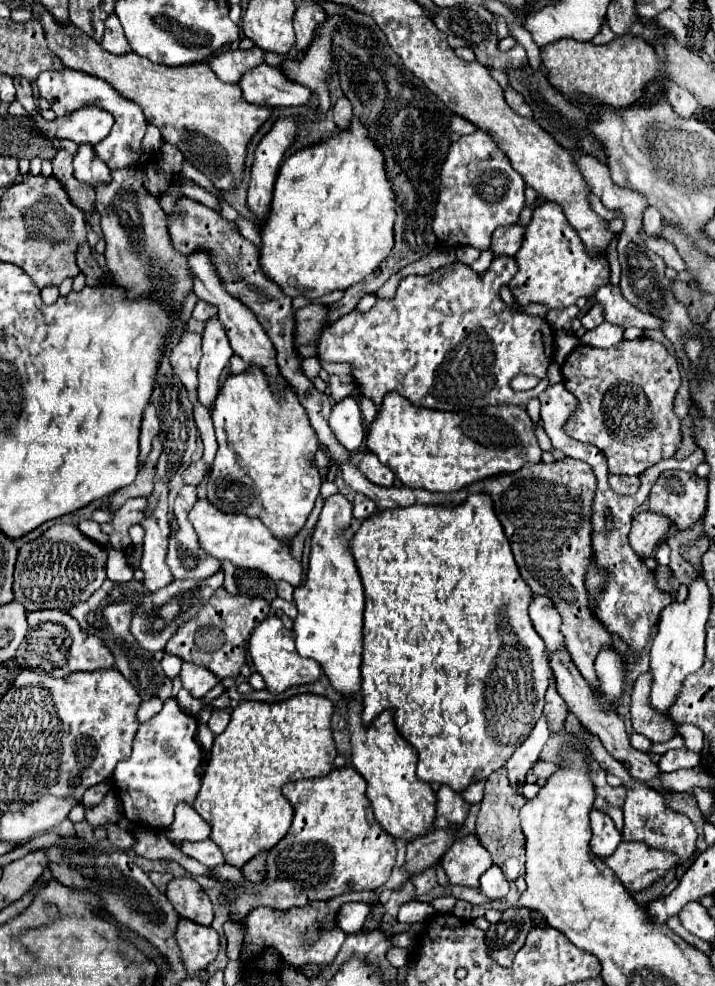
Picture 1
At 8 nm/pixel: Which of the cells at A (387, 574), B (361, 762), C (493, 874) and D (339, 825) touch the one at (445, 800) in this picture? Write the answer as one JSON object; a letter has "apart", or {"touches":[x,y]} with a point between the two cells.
{"A":{"touches":[451,787]},"B":{"touches":[436,810]},"C":"apart","D":"apart"}

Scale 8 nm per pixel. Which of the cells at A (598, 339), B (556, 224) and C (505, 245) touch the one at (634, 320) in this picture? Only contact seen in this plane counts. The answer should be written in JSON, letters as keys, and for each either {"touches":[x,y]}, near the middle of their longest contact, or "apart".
{"A":{"touches":[614,324]},"B":{"touches":[599,287]},"C":"apart"}

